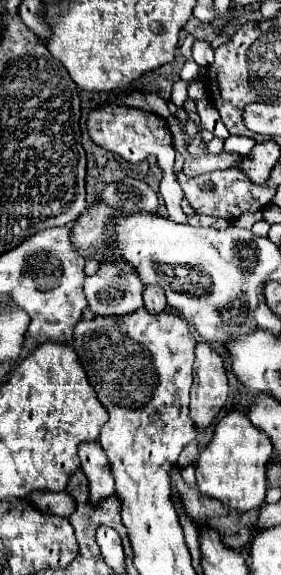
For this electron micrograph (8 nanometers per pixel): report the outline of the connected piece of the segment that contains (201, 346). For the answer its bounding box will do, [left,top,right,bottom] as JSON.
[190,343,228,433]

